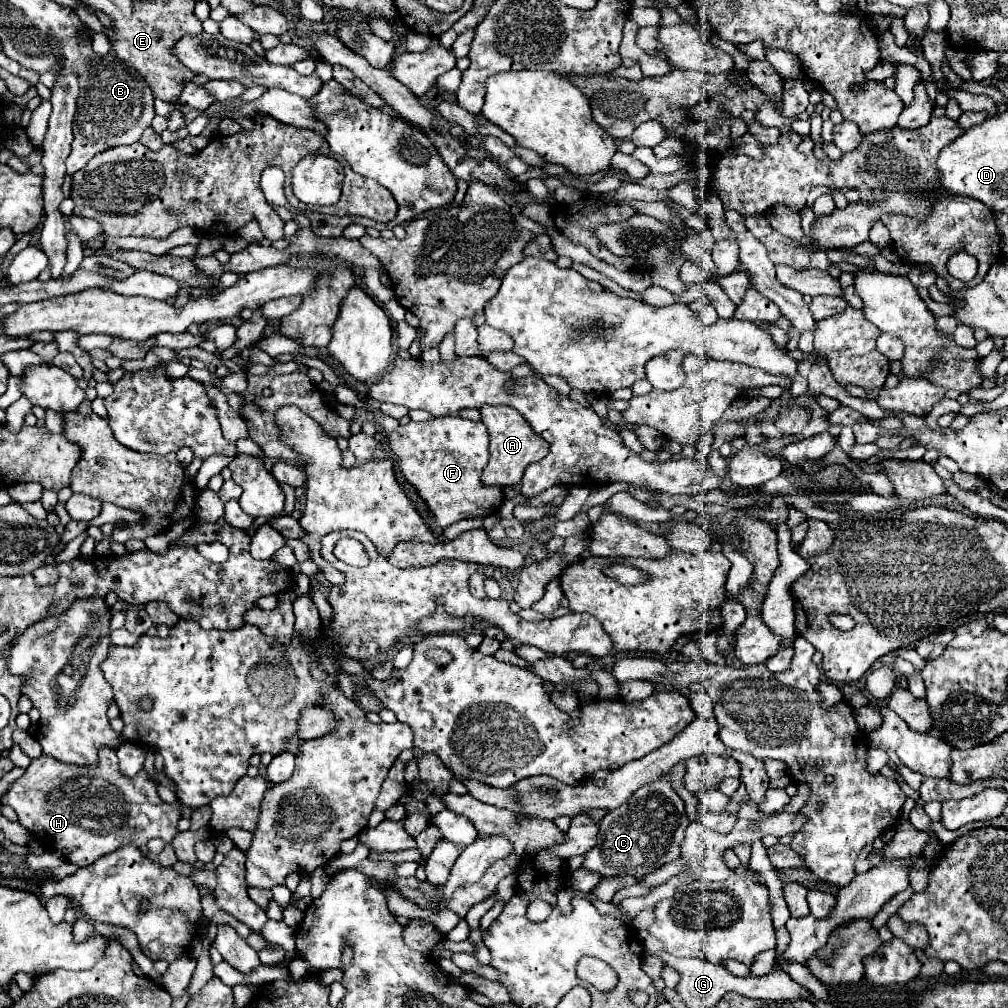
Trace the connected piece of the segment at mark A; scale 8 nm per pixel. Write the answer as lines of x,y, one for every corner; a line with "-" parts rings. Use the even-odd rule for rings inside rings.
482,406
482,422
488,428
490,434
490,460
484,466
482,472
482,482
488,486
516,486
522,476
524,468
532,462
542,460
548,454
548,442
534,434
530,424
524,420
524,416
510,408
510,406

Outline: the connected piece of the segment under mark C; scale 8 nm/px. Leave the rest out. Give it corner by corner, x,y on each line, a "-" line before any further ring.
668,776
658,782
642,786
632,794
628,802
610,810
600,822
598,844
584,854
584,868
594,870
602,876
634,876
642,878
656,868
676,860
680,856
680,842
690,820
684,812
682,798
672,790

